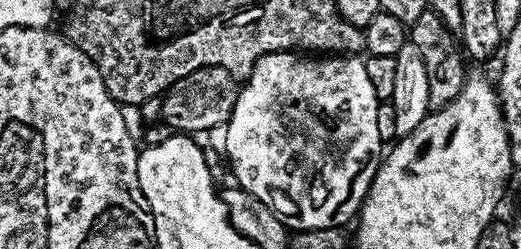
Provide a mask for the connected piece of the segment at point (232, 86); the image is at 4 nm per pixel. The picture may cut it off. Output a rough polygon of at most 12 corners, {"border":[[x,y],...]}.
{"border":[[226,67],[190,71],[164,90],[169,130],[227,126],[240,85]]}

